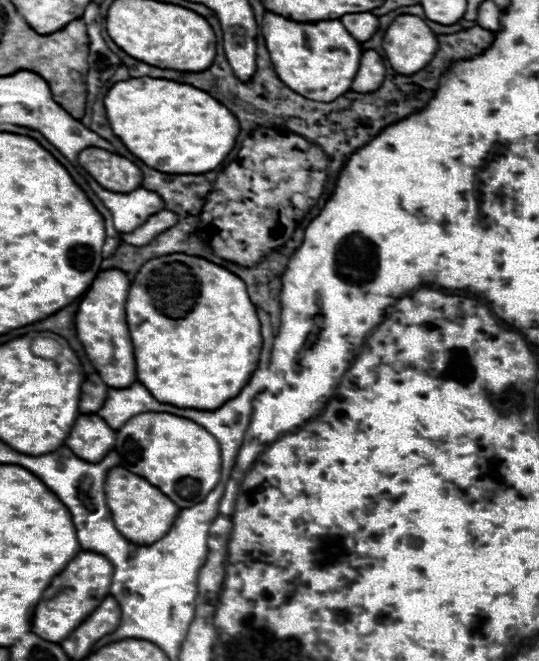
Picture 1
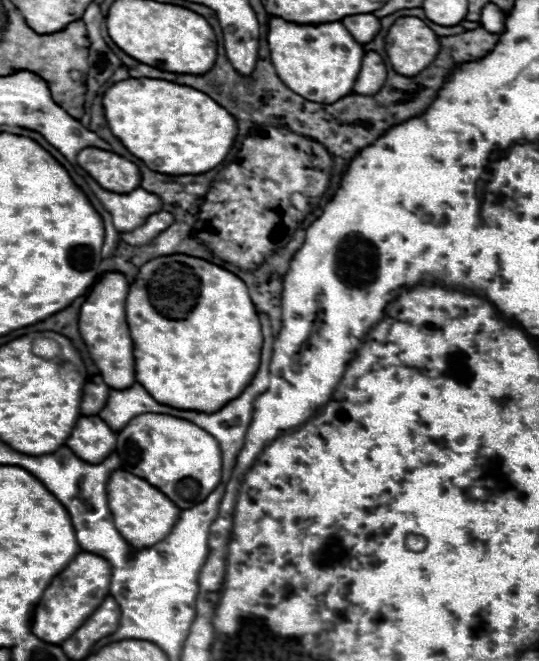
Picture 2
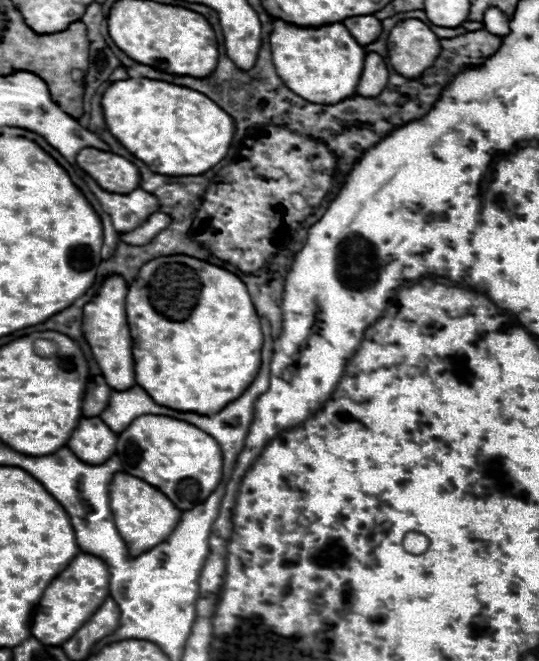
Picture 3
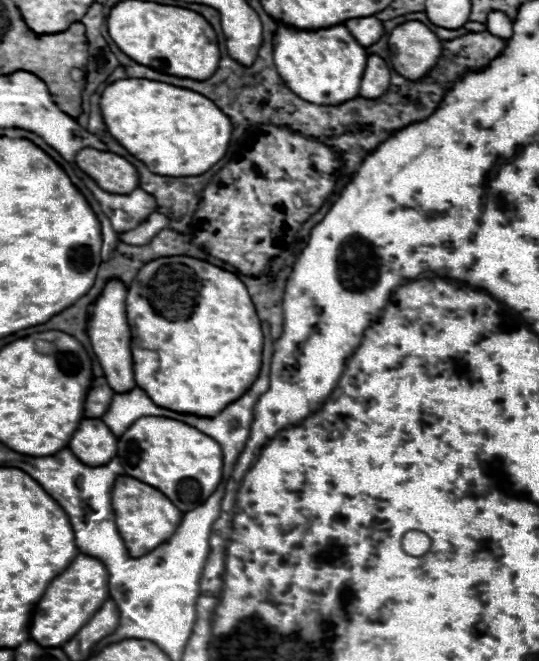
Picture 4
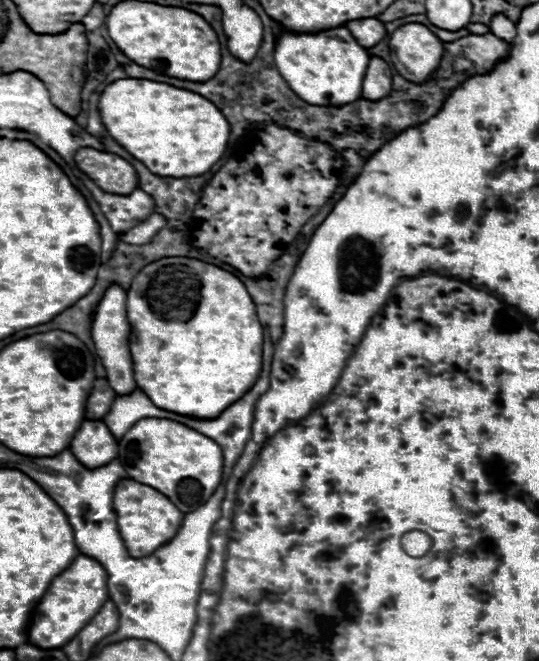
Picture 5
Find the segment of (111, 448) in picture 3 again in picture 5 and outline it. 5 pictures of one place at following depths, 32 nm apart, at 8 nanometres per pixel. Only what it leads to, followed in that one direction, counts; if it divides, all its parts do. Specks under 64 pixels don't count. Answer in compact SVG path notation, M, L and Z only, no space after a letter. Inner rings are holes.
M84 420L70 450L86 468L100 468L118 456L118 442L102 420Z

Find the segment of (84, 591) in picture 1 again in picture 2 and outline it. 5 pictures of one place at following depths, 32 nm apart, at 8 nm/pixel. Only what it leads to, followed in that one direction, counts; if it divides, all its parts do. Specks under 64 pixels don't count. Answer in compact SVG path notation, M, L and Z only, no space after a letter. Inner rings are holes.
M80 552L70 562L68 570L64 570L64 574L58 574L52 580L52 586L44 590L44 598L40 600L40 606L36 606L36 614L32 618L32 634L36 634L44 642L62 644L104 602L104 598L110 592L110 578L110 564L102 556L96 556L92 552Z

